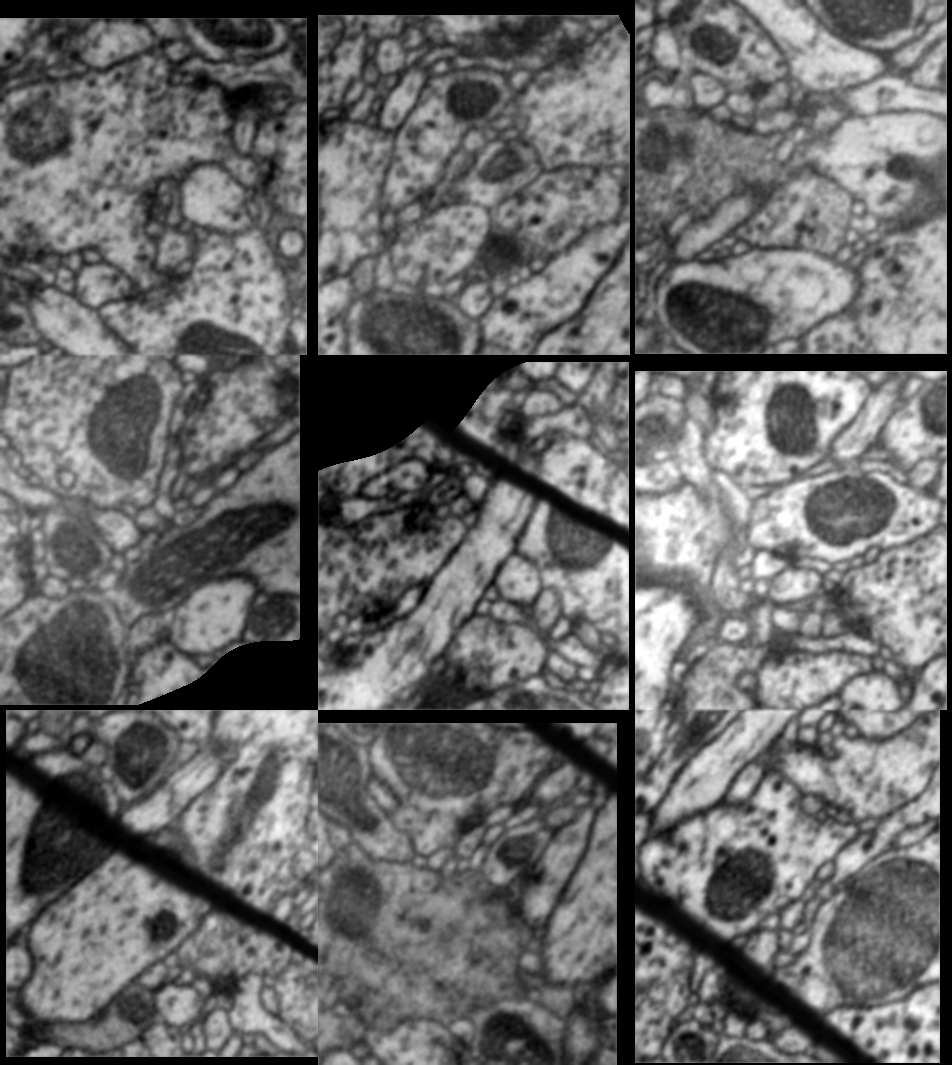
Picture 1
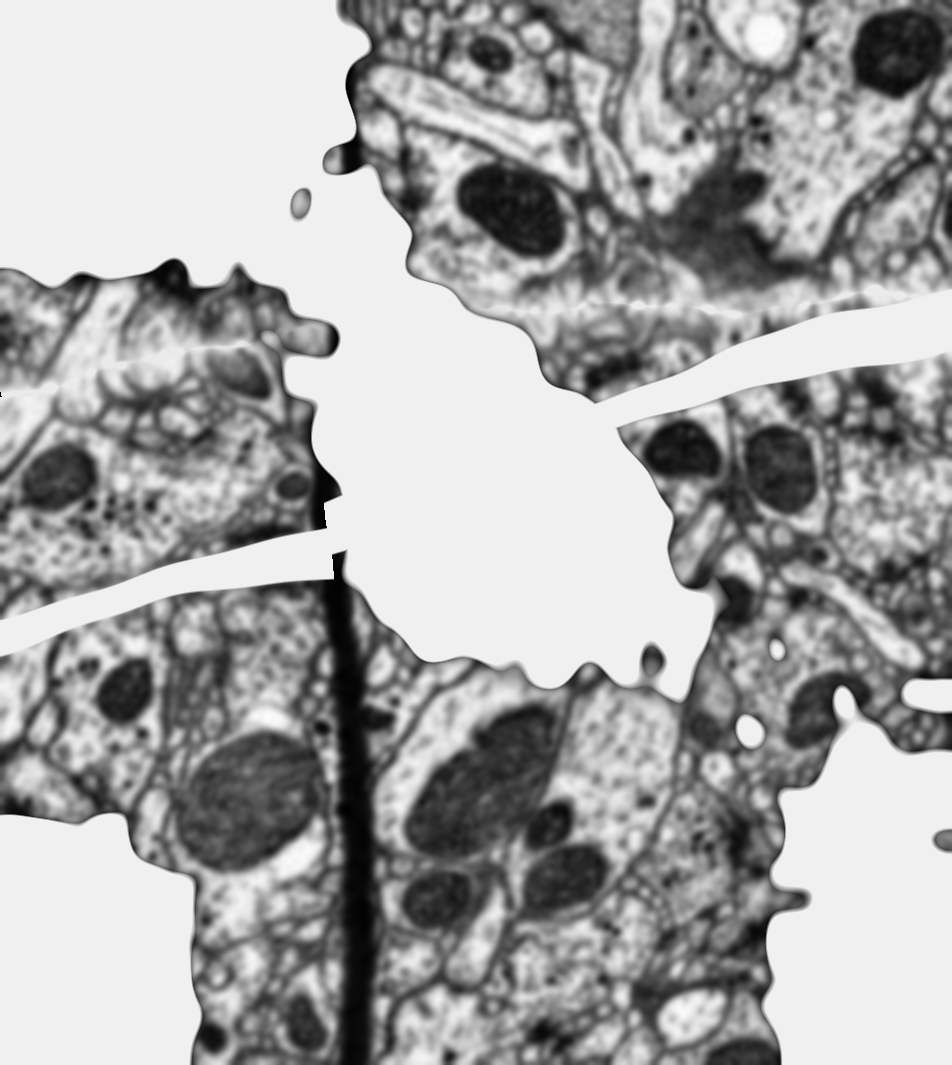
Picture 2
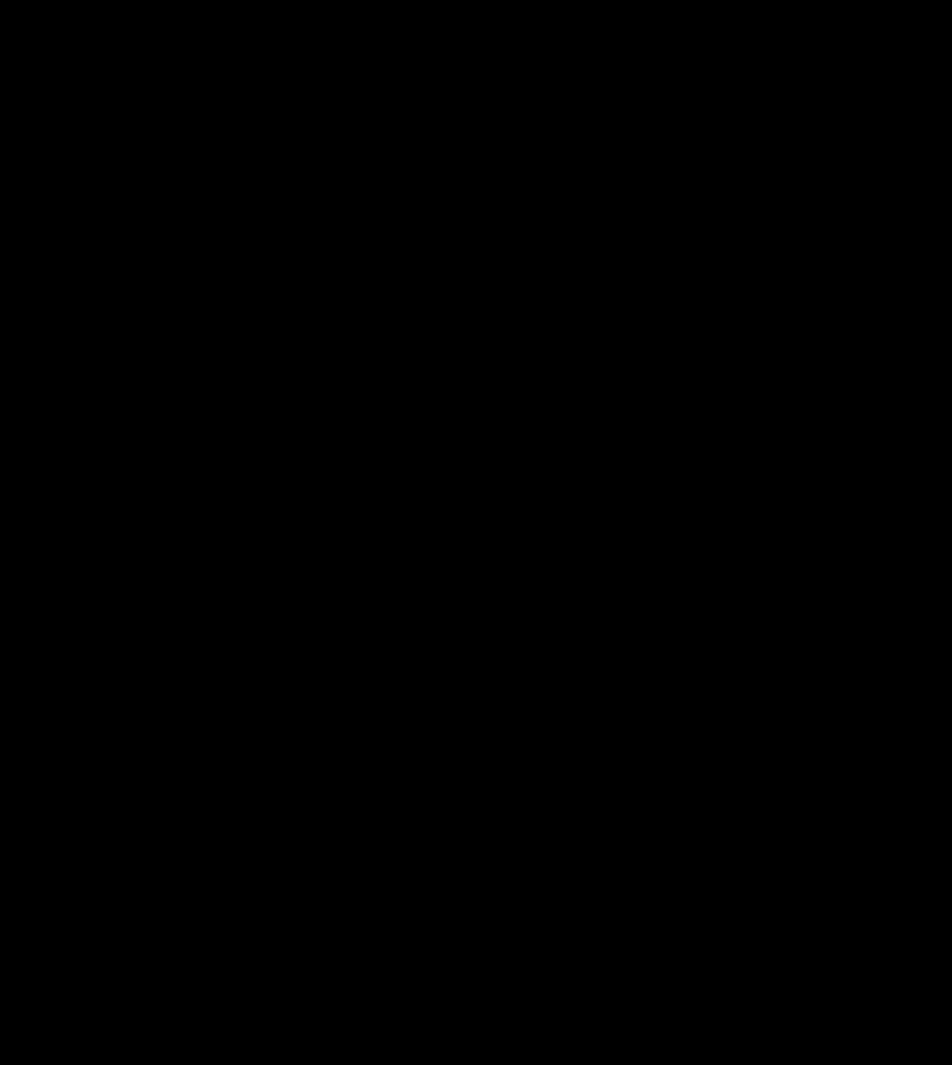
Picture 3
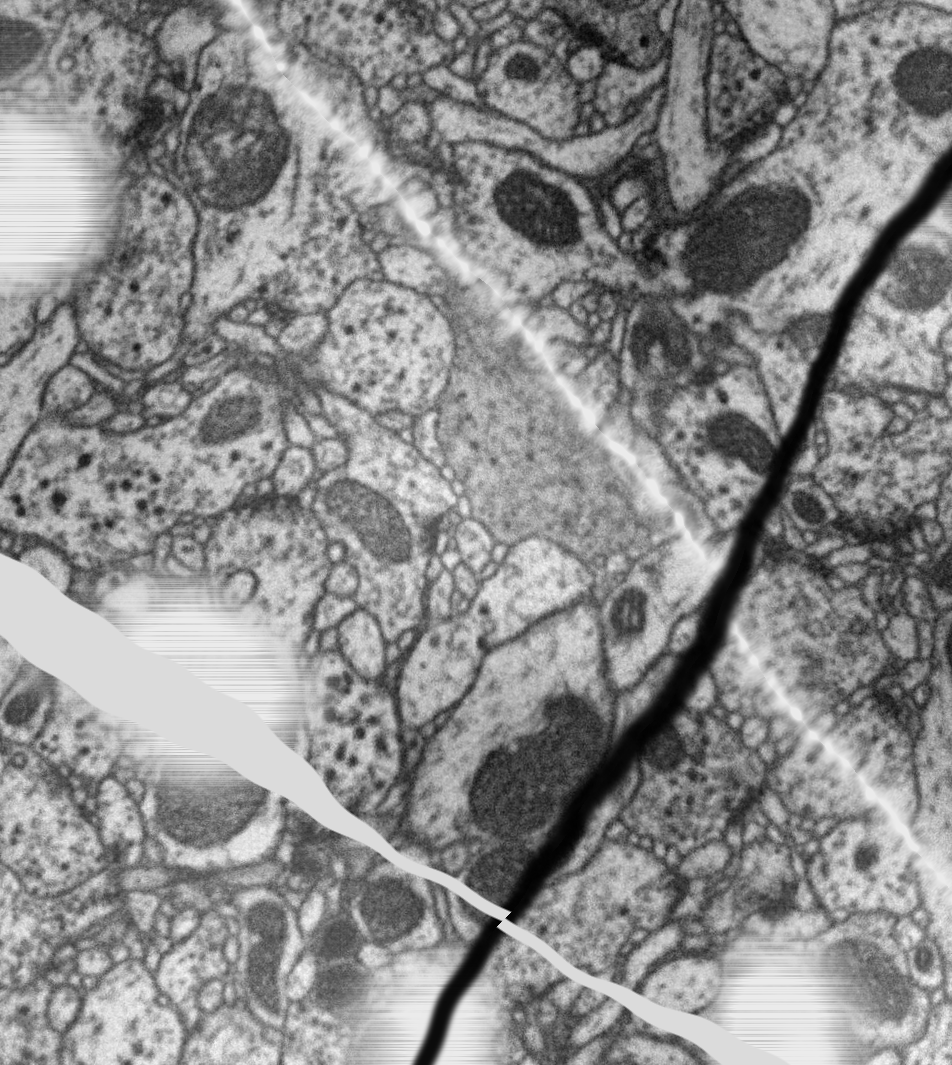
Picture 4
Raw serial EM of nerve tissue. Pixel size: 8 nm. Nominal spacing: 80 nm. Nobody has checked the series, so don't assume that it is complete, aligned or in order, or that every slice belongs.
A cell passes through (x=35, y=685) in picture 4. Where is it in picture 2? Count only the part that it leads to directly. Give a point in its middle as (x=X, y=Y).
(x=45, y=723)

